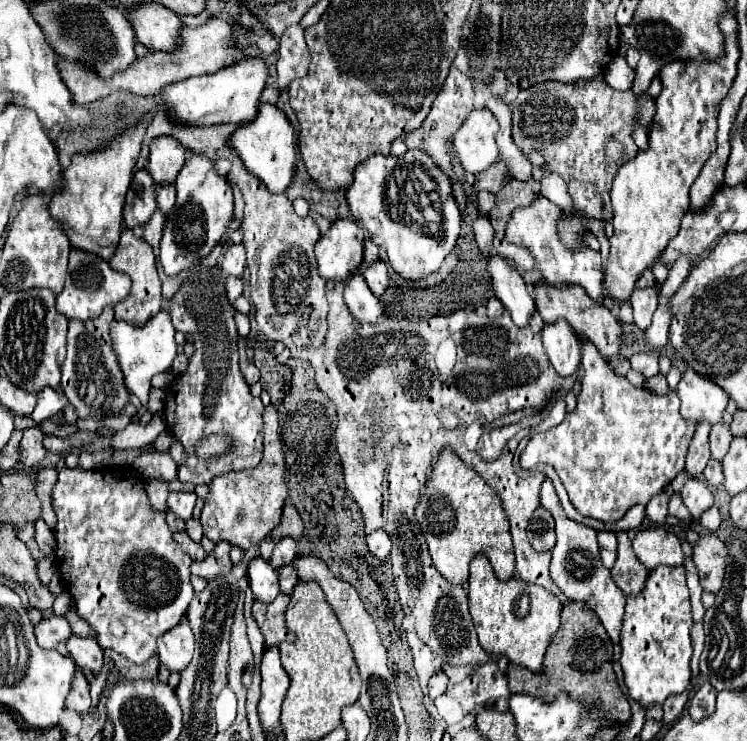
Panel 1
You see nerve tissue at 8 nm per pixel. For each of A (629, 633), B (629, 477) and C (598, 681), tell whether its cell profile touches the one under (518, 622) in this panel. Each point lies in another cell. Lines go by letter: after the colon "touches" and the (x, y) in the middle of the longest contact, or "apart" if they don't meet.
A: apart
B: apart
C: touches (545, 650)

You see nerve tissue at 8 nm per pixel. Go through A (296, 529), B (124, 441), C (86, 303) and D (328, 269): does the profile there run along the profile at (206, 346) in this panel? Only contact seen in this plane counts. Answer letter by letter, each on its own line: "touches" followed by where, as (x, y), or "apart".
A: apart
B: touches (164, 420)
C: apart
D: apart

